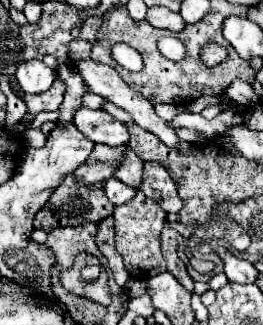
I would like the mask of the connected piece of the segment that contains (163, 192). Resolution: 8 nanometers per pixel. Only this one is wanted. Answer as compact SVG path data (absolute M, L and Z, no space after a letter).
M158 162L144 164L144 176L142 176L142 184L138 186L138 190L144 192L146 198L160 204L164 212L176 214L184 206L184 202L180 200L176 192L176 184L168 176L168 170Z

